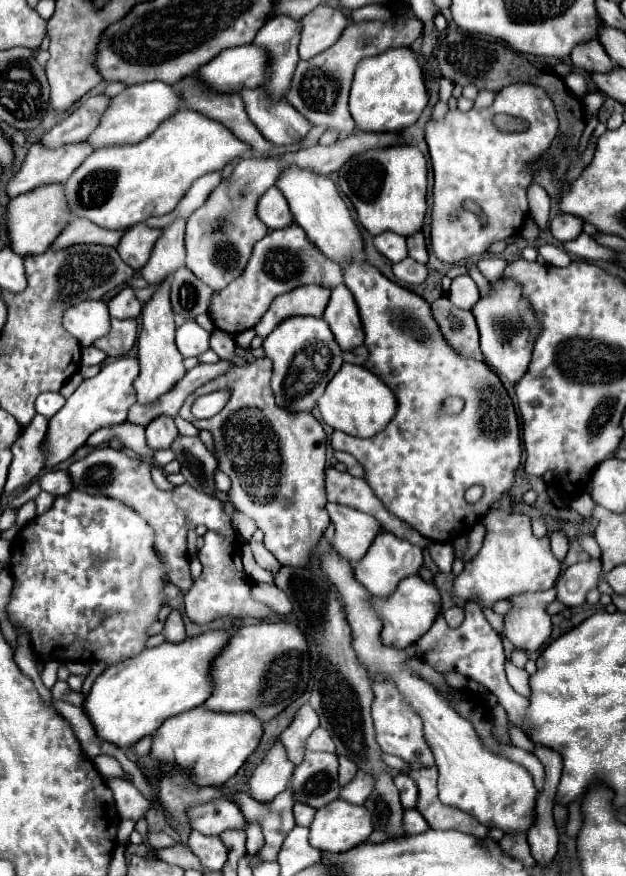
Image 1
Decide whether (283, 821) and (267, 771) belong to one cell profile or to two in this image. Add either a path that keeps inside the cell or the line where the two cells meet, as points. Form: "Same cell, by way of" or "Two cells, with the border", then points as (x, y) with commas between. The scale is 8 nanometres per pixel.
Two cells, with the border (248, 791), (249, 795), (256, 801), (256, 804), (267, 804), (270, 803), (278, 794), (281, 794), (284, 790), (287, 790), (289, 787)

